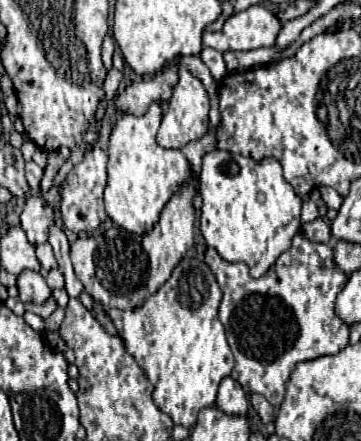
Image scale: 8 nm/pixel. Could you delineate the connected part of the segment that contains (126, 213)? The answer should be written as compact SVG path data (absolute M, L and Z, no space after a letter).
M154 102L142 118L122 116L112 130L108 146L108 184L104 190L106 214L114 224L132 232L148 234L166 202L190 180L190 164L180 150L166 150L156 144L156 132L160 128L162 108Z

